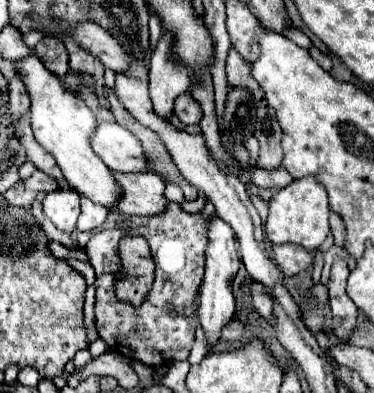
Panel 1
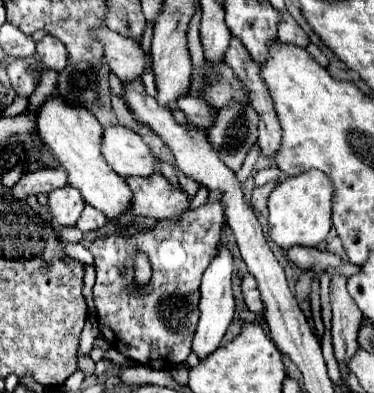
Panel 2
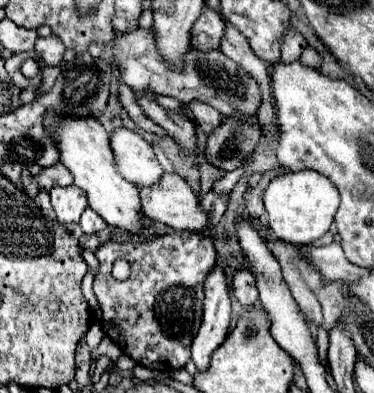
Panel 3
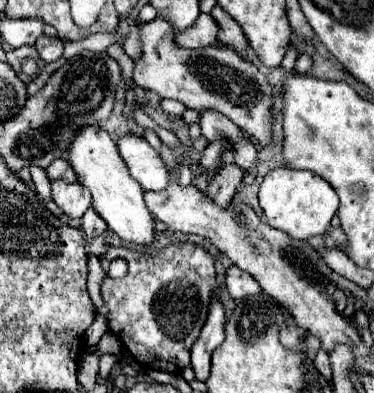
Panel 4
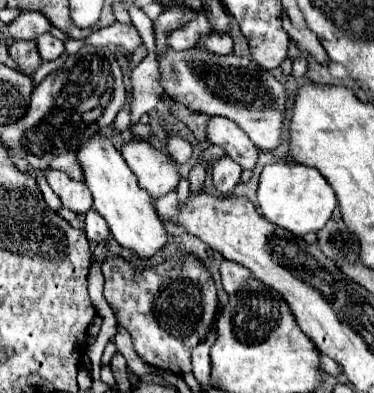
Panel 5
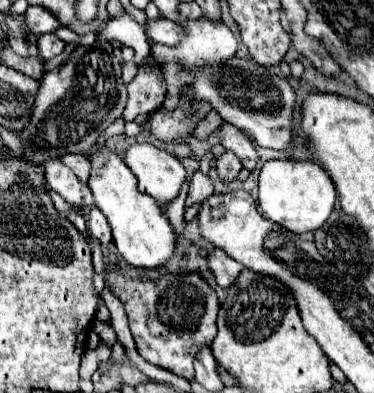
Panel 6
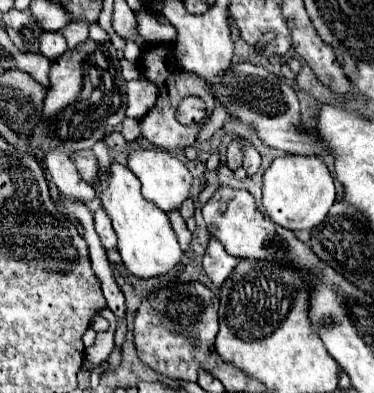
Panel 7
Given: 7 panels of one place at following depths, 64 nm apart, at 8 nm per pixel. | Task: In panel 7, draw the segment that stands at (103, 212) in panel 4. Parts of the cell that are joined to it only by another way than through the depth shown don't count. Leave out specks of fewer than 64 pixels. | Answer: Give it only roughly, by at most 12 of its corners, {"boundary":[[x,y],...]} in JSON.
{"boundary":[[112,164],[98,196],[136,278],[182,264],[168,216],[144,200],[140,180]]}

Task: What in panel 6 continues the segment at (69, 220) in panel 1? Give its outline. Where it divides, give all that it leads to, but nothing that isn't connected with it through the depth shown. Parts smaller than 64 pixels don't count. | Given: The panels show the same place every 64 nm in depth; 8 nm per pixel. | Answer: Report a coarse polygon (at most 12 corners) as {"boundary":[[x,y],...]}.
{"boundary":[[58,158],[44,162],[48,186],[70,204],[88,208],[88,184]]}

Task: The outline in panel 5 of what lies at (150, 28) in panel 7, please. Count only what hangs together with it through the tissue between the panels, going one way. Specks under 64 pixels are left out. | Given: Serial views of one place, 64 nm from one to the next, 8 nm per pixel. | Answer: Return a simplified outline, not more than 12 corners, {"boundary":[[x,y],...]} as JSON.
{"boundary":[[200,12],[192,22],[168,32],[174,50],[188,50],[210,28]]}

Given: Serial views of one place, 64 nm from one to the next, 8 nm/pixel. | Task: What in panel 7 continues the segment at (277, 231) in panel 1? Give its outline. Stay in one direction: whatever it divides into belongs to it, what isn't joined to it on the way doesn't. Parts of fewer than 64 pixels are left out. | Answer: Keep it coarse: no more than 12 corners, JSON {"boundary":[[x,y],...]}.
{"boundary":[[280,156],[262,204],[282,228],[312,230],[336,200],[318,156]]}

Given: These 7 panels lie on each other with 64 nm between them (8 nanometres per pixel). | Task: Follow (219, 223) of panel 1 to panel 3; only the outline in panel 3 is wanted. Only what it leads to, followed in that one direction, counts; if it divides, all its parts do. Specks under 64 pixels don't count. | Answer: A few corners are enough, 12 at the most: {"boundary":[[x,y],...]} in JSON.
{"boundary":[[220,266],[204,282],[204,318],[192,340],[198,372],[230,326],[230,288]]}

